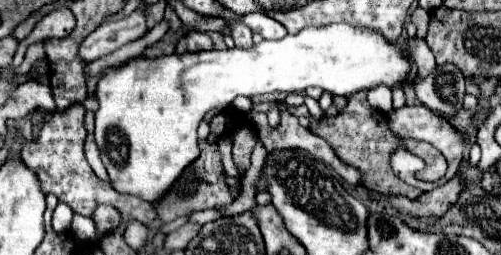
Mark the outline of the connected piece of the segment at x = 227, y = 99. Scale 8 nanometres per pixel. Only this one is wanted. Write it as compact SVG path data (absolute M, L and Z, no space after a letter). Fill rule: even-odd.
M346 23L306 27L296 35L286 35L282 41L262 41L250 49L226 49L226 51L200 51L184 55L168 55L158 59L136 57L128 65L108 71L96 89L100 109L96 111L96 145L106 165L110 183L122 195L142 197L146 203L158 201L160 193L166 193L178 179L178 173L198 159L196 129L200 121L212 109L224 109L232 105L238 95L254 97L266 93L302 93L308 87L320 87L332 95L352 95L358 91L370 91L378 85L390 89L404 87L408 83L410 57L408 53L386 41L376 29L354 27Z

